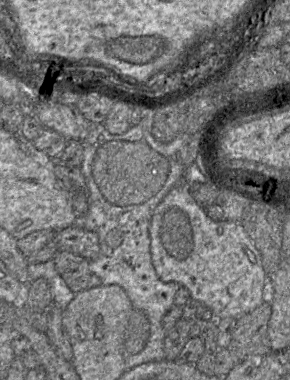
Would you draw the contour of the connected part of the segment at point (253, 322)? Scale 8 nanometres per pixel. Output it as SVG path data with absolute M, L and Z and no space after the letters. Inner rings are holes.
M265 301L251 312L236 319L228 349L238 361L273 352L268 337L271 311L271 303Z

